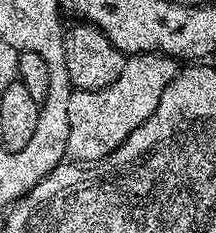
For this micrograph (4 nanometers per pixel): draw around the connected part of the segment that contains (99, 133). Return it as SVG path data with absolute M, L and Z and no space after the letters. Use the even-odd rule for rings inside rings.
M137 53L124 60L121 75L117 75L117 83L109 83L109 87L101 91L75 89L71 92L67 157L79 163L94 163L102 161L104 157L119 149L121 143L125 143L125 139L129 139L129 135L133 135L133 131L137 131L137 127L141 127L141 123L145 123L145 119L153 115L157 103L161 103L161 91L165 91L165 87L179 74L179 71L180 66L176 58L166 57L163 53Z

